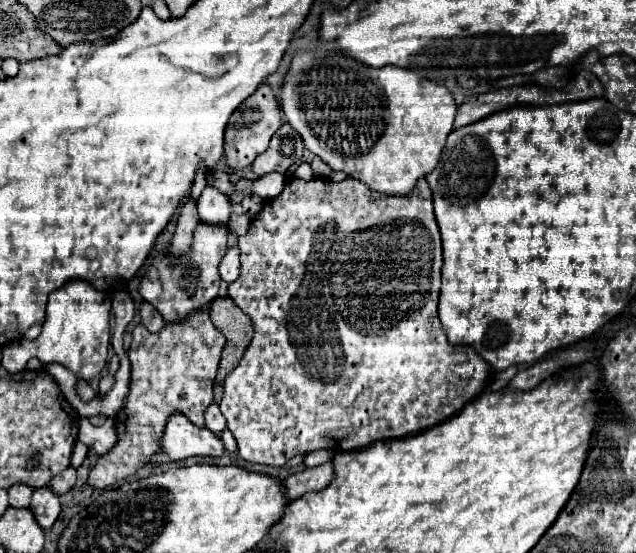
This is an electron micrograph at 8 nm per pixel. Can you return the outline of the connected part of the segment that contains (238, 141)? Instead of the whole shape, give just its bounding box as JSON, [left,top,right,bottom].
[225,84,283,170]

